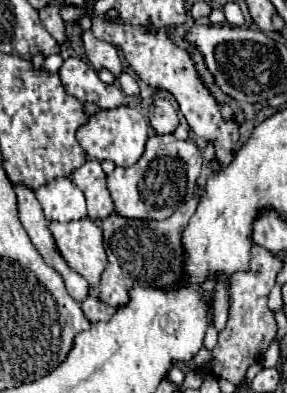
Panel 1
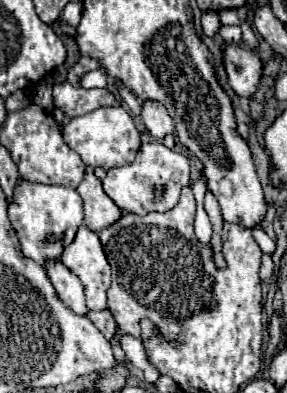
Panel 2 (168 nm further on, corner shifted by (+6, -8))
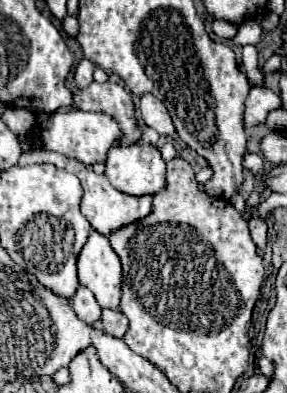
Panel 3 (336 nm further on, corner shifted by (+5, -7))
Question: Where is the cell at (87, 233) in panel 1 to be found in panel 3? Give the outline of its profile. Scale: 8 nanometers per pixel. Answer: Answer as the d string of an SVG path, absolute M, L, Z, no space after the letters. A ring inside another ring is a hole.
M97 231L89 233L89 239L77 257L77 275L79 283L91 289L101 307L119 307L121 263L105 235Z

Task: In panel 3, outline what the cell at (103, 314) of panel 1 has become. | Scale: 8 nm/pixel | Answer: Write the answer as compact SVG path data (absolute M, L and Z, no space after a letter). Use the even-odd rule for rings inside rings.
M103 309L101 313L101 323L103 323L103 329L113 335L113 337L123 337L125 331L127 331L127 319L125 315L121 315L119 311L111 311L111 309Z

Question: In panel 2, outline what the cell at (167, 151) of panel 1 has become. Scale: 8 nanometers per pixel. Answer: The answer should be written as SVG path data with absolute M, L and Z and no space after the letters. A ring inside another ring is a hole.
M148 142L140 146L136 160L126 166L110 168L104 182L104 192L124 210L134 214L168 212L176 206L182 186L190 182L190 164L184 154L168 150L160 142Z

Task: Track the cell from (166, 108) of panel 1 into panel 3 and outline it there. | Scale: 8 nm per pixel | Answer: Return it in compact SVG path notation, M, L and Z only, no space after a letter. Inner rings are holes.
M143 95L139 109L141 109L143 121L151 129L155 129L159 135L167 137L167 135L173 135L175 133L175 127L173 127L173 121L169 117L167 107L155 95Z

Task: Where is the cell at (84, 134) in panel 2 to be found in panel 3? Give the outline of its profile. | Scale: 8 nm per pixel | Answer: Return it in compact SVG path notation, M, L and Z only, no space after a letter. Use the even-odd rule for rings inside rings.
M71 109L69 113L53 113L47 123L43 125L43 137L45 137L45 147L49 151L57 151L65 157L77 159L83 165L95 165L95 163L105 163L109 149L115 145L115 141L123 139L123 131L119 123L105 113L85 113L85 111L75 111Z

